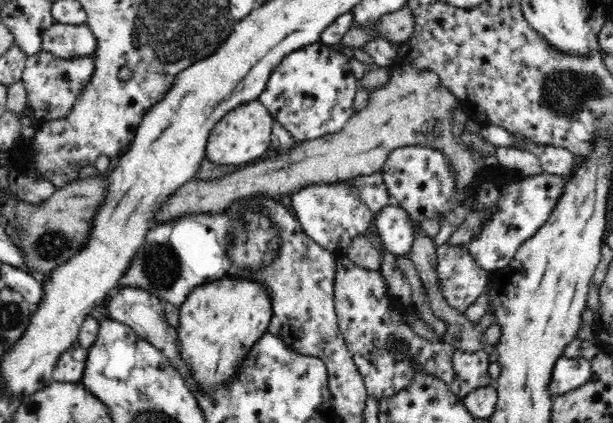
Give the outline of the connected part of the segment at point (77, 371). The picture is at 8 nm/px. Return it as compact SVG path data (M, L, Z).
M76 340L60 355L58 363L54 365L53 382L81 382L85 375L86 361L89 349L80 345Z

